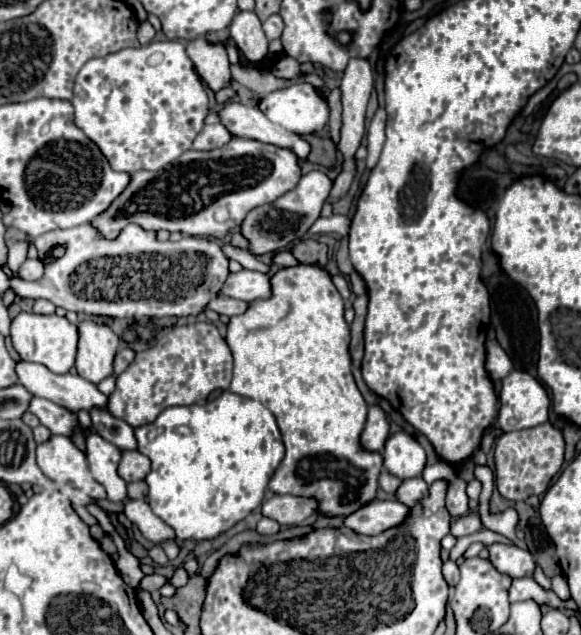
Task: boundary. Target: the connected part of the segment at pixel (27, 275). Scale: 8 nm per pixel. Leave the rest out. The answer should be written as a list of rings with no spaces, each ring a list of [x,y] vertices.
[[[26,259],[20,267],[20,277],[26,281],[38,281],[44,275],[44,265],[38,259]]]

